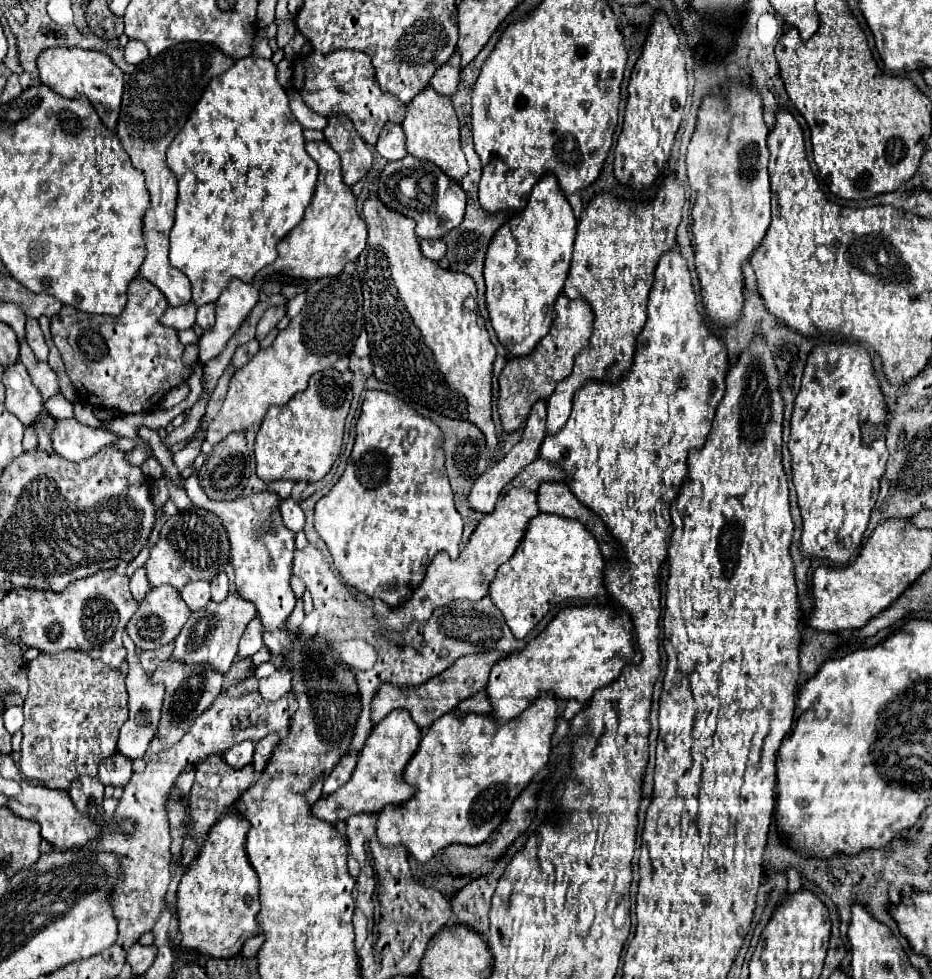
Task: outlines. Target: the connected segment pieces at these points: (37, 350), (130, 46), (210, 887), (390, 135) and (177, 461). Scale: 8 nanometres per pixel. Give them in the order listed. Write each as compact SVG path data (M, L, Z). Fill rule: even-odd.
M27 318L25 334L27 334L27 344L31 346L31 350L37 356L37 360L47 360L47 344L45 344L45 338L41 334L39 322L35 318Z
M129 40L129 42L125 44L125 60L127 60L129 64L139 64L139 62L143 62L147 56L149 56L149 52L147 52L147 46L145 46L143 42Z
M227 812L207 834L197 858L191 862L189 870L183 874L177 888L177 930L181 934L181 948L195 950L211 958L231 958L243 948L243 942L257 934L257 914L259 912L259 880L253 866L245 854L245 836L249 822L239 814Z
M391 122L385 124L385 128L381 130L381 136L379 136L379 142L377 142L375 148L389 162L401 160L407 154L405 136L403 136L401 126L399 124L391 124Z
M199 426L193 441L182 450L173 454L173 462L177 466L180 475L186 467L192 466L195 458L201 453L201 446L204 439L205 435Z

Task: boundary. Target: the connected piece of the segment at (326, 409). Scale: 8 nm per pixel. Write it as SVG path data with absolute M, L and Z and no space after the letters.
M327 368L311 376L307 392L297 394L283 408L269 408L253 446L261 480L317 482L331 470L343 446L343 426L353 400L351 386L345 384L341 372Z

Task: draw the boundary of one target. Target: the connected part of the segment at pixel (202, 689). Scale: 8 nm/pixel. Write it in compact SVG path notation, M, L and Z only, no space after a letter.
M167 658L151 674L151 680L163 682L167 688L157 734L165 738L165 748L169 748L181 740L181 736L191 728L193 720L201 712L205 712L211 706L211 702L221 694L223 674L215 672L215 668L211 668L211 664L179 664L179 660Z

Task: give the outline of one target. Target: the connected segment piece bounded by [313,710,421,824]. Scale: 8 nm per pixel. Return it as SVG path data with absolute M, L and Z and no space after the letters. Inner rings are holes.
M407 710L391 712L373 728L371 736L367 738L367 744L359 754L359 764L351 780L345 786L341 786L335 794L315 802L313 814L329 824L337 824L353 814L377 814L387 804L409 800L415 794L415 790L409 784L403 784L403 770L411 760L413 752L419 748L419 742L421 730L413 724L411 714Z

